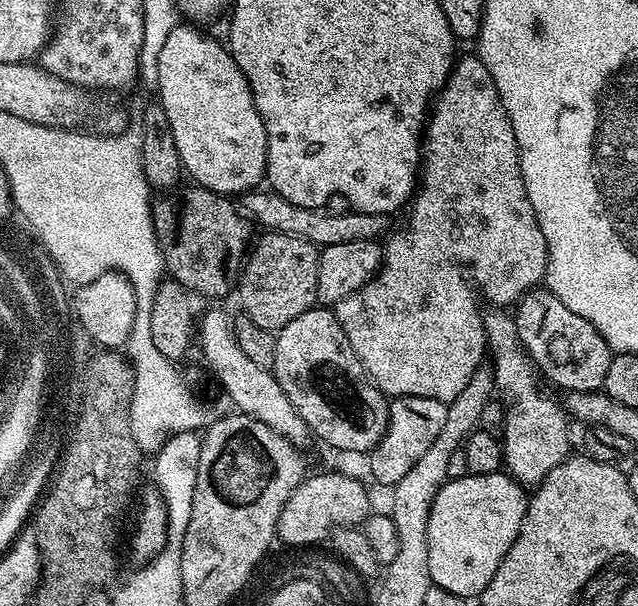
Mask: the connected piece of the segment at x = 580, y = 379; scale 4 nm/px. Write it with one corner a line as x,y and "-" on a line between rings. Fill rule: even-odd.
537,286
524,293
514,308
518,326
518,338
528,357
535,362
545,381
565,388
565,393
598,392
606,382
606,370
610,370
612,347
570,306
566,306
547,287

